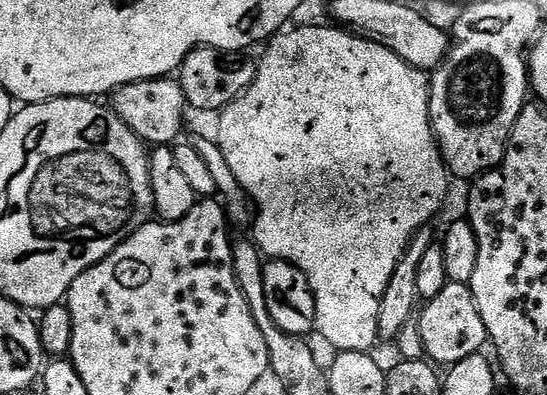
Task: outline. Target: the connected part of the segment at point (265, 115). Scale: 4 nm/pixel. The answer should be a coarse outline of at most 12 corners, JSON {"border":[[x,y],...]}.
{"border":[[270,38],[216,144],[334,351],[446,201],[427,74]]}

